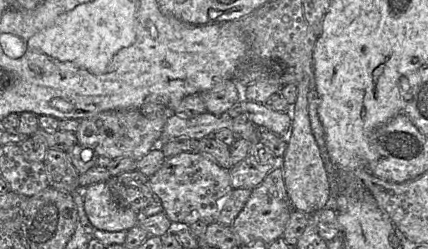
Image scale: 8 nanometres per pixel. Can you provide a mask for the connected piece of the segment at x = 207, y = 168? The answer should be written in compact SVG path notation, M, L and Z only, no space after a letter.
M190 152L165 158L160 169L149 177L149 183L174 226L189 226L198 220L207 225L215 223L233 189L227 169L201 153Z

